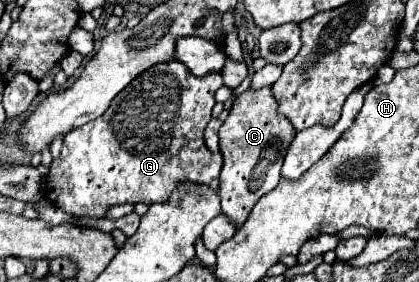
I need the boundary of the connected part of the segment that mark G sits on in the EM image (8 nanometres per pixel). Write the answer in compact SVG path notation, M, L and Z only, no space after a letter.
M161 63L147 69L133 83L129 83L109 105L109 109L95 121L85 123L65 135L61 155L53 159L45 183L45 195L51 203L77 217L103 219L113 205L121 203L163 203L171 197L179 183L203 183L213 191L219 189L219 173L223 167L221 153L205 147L203 131L211 119L215 105L215 91L223 85L219 73L195 77L179 63Z

